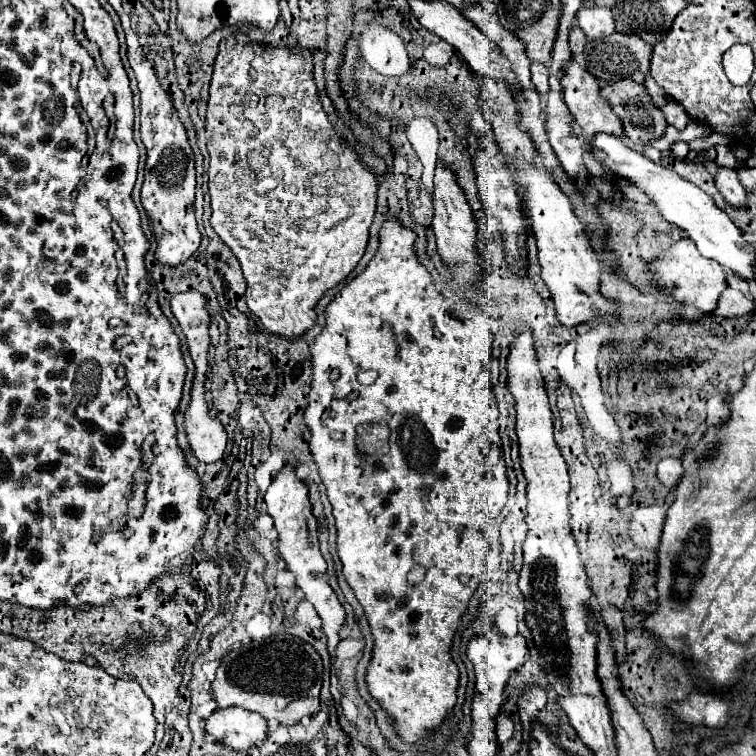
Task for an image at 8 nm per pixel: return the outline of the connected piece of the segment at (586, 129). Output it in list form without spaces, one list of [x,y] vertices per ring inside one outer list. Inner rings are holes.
[[[568,59],[568,63],[564,65],[562,69],[562,77],[560,77],[560,85],[562,85],[562,97],[564,97],[564,103],[570,111],[570,115],[574,117],[574,121],[578,123],[578,127],[582,129],[582,137],[586,141],[592,141],[594,133],[610,133],[614,137],[620,137],[624,139],[624,133],[620,129],[620,121],[616,121],[616,115],[610,111],[610,105],[600,97],[598,89],[600,89],[600,83],[598,79],[594,79],[586,69],[582,69],[576,59]]]

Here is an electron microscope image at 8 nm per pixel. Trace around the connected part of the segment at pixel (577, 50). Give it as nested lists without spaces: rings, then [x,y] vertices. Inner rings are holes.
[[[572,27],[570,29],[570,51],[572,51],[572,55],[580,55],[584,45],[586,45],[586,35],[578,27]]]

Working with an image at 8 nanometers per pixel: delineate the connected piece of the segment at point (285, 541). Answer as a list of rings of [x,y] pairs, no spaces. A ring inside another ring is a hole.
[[[282,467],[280,473],[272,479],[272,485],[268,487],[266,495],[266,511],[274,519],[274,527],[278,531],[278,555],[286,563],[286,569],[296,575],[296,587],[304,591],[304,599],[308,599],[316,613],[322,619],[322,631],[328,639],[328,653],[334,657],[334,649],[338,645],[338,631],[344,623],[344,607],[336,599],[332,587],[326,583],[326,561],[318,547],[318,531],[316,531],[316,519],[312,515],[312,507],[308,501],[308,487],[294,475],[294,467]]]

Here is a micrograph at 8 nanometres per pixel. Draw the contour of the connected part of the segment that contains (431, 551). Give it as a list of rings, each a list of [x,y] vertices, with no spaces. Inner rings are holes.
[[[386,221],[380,229],[380,249],[374,255],[374,259],[368,263],[366,271],[360,273],[356,279],[352,279],[346,287],[342,287],[334,301],[326,309],[326,325],[320,331],[320,335],[314,339],[310,353],[312,353],[312,385],[308,393],[308,407],[304,413],[304,421],[310,429],[310,453],[314,457],[314,463],[318,465],[318,473],[322,483],[326,485],[326,495],[332,503],[332,513],[336,519],[336,529],[338,529],[338,557],[344,565],[344,577],[348,585],[352,587],[356,599],[364,607],[372,637],[374,637],[374,647],[372,647],[372,659],[366,667],[366,685],[370,695],[380,703],[382,709],[386,709],[388,719],[392,721],[398,737],[404,743],[420,743],[426,741],[434,731],[440,729],[444,719],[452,713],[456,705],[456,689],[458,689],[458,667],[452,661],[450,647],[454,633],[460,625],[462,613],[456,611],[466,611],[458,609],[456,605],[462,603],[462,597],[466,597],[466,603],[470,603],[476,583],[480,583],[482,571],[484,571],[484,561],[482,561],[482,551],[478,549],[480,543],[496,543],[498,541],[498,531],[502,525],[502,509],[508,503],[508,475],[506,475],[506,461],[502,455],[502,441],[498,435],[500,423],[498,423],[498,407],[496,399],[492,393],[490,385],[490,357],[492,357],[492,341],[494,341],[494,331],[492,325],[486,317],[486,313],[468,301],[446,301],[432,283],[430,273],[426,271],[424,265],[414,255],[414,241],[416,233],[404,229],[396,221]],[[384,421],[390,427],[390,451],[386,455],[366,455],[360,453],[356,447],[356,427],[358,425],[368,425],[368,423],[380,423]],[[414,565],[426,567],[426,579],[418,585],[410,585],[406,575]],[[462,577],[472,577],[474,587],[456,587]]]

